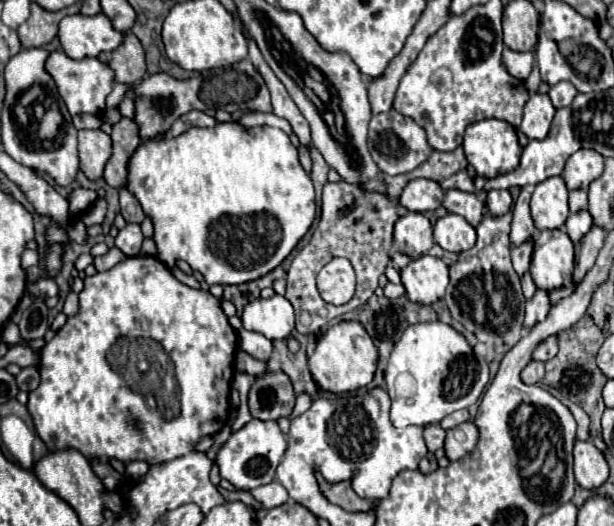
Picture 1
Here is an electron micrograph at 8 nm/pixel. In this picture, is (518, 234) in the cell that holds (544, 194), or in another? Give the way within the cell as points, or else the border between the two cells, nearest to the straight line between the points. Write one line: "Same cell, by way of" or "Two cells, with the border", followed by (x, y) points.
Two cells, with the border (533, 189), (532, 197), (530, 200), (530, 210), (531, 217), (533, 218), (534, 226), (536, 227), (537, 232)

